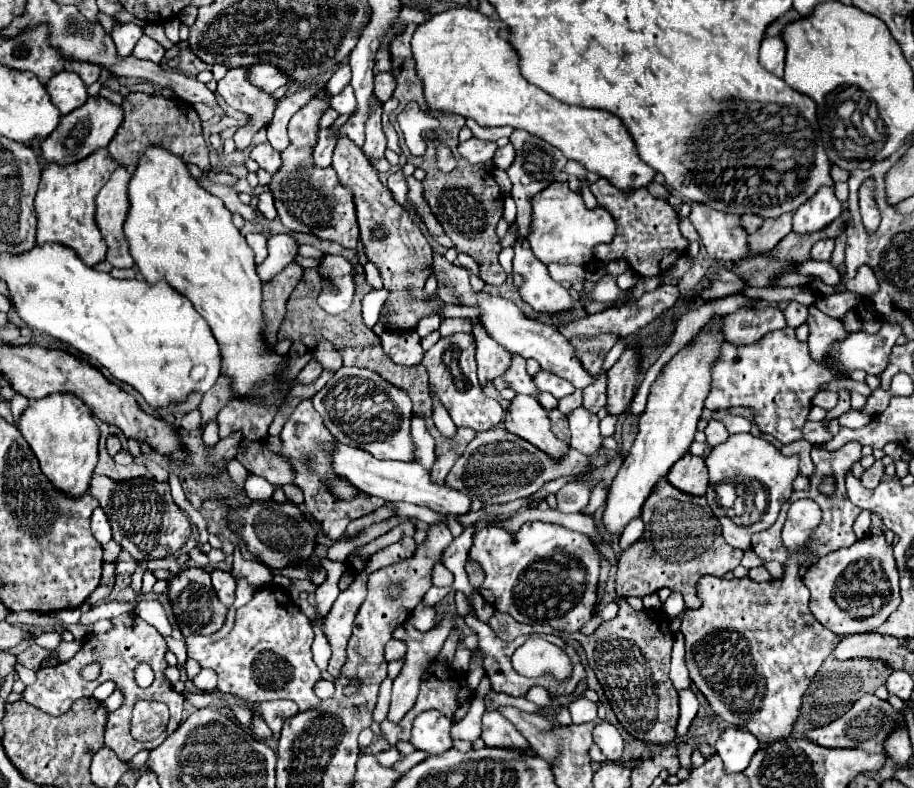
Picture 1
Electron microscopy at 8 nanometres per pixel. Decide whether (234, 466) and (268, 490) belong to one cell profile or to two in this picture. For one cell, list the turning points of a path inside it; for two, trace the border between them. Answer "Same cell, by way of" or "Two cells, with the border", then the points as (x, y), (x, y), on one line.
Two cells, with the border (244, 490), (244, 486), (249, 474)

